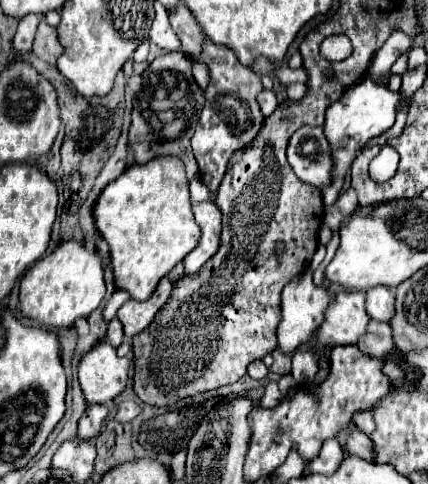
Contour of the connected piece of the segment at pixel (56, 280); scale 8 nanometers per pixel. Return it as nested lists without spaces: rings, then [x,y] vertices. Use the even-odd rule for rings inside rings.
[[[64,240],[52,254],[38,260],[20,282],[22,314],[46,326],[72,326],[76,318],[88,316],[104,298],[104,266],[96,250],[86,250],[76,240]]]

